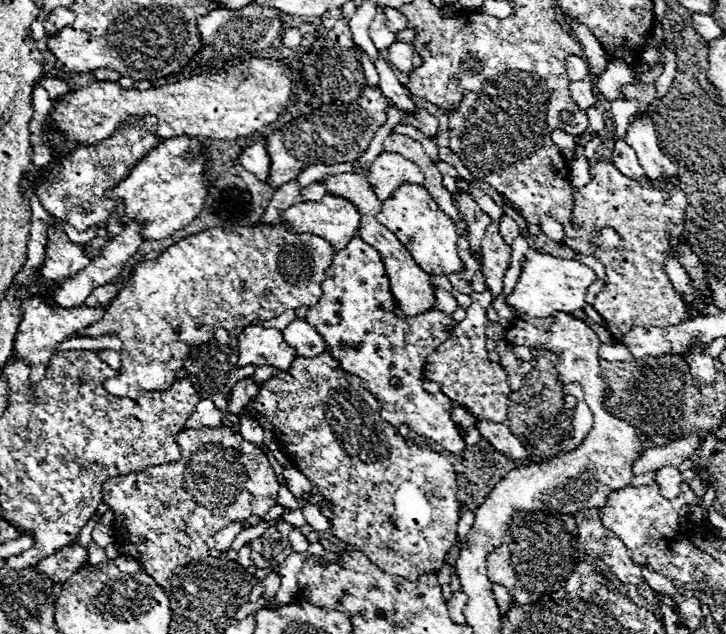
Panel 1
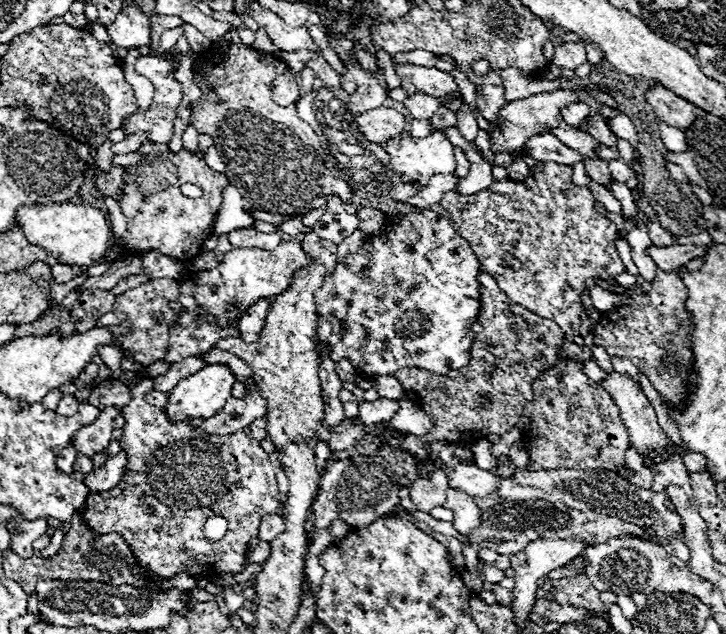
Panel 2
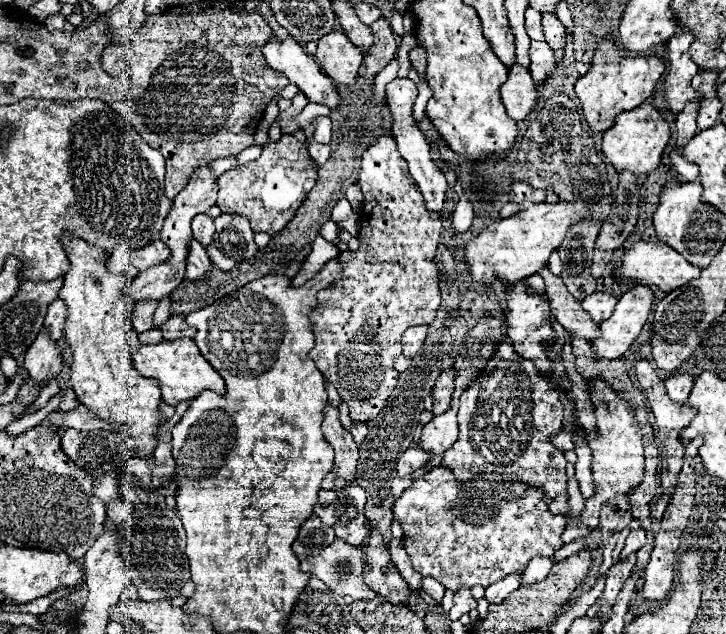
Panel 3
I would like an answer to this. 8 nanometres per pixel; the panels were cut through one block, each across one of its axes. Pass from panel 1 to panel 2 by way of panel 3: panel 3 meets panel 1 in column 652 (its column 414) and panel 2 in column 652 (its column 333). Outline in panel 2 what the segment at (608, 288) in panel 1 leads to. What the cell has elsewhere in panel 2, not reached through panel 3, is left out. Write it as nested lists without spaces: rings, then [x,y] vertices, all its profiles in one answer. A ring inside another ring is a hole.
[[[680,268],[672,272],[656,272],[652,290],[642,296],[632,296],[626,304],[602,314],[594,330],[594,344],[604,346],[610,356],[628,358],[642,374],[646,374],[652,386],[660,392],[662,400],[678,406],[686,398],[688,376],[692,374],[692,350],[688,332],[690,326],[680,326],[688,320],[686,298],[688,290],[678,278]]]

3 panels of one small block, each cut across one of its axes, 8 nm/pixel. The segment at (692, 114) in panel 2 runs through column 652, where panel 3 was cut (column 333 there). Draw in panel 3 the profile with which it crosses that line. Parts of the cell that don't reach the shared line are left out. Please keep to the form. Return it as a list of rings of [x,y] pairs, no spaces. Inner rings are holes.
[[[272,38],[262,48],[262,52],[270,68],[284,72],[290,84],[296,84],[310,102],[324,104],[328,108],[340,106],[340,94],[332,80],[322,74],[314,58],[308,56],[294,38],[288,38],[286,42],[278,42],[276,38]]]

